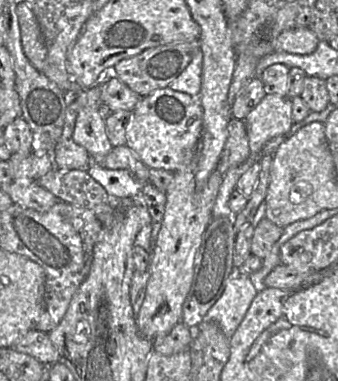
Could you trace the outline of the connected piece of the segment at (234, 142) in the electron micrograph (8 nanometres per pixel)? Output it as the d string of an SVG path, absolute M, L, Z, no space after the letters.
M232 118L227 126L227 139L217 169L224 175L251 156L244 120Z

